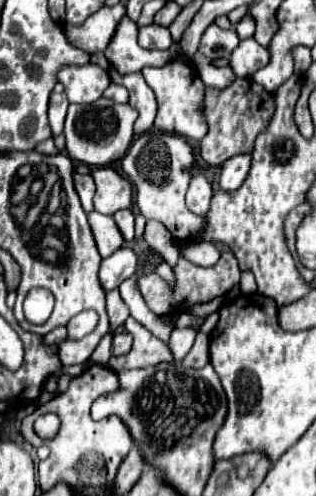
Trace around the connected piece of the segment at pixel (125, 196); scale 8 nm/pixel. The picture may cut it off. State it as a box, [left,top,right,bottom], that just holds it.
[91,166,133,216]

